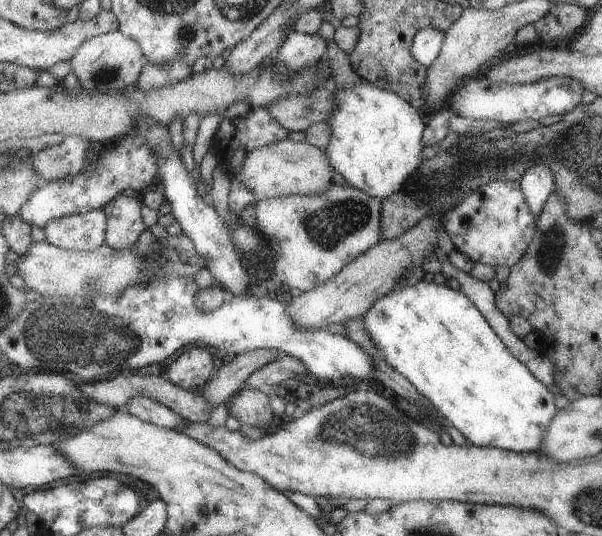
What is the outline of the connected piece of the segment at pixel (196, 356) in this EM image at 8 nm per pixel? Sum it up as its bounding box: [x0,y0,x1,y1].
[163,346,213,390]

